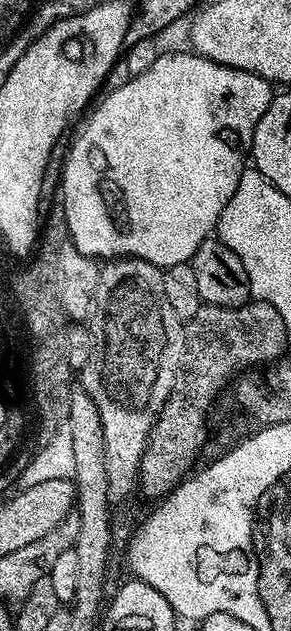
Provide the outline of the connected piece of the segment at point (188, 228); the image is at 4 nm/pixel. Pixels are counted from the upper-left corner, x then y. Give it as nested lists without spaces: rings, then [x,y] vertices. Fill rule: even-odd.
[[[162,52],[155,59],[155,63],[151,63],[151,67],[147,67],[147,71],[143,71],[143,75],[125,79],[118,89],[111,90],[105,98],[102,96],[96,102],[97,110],[95,110],[95,105],[92,112],[88,114],[90,117],[89,122],[85,125],[85,130],[68,146],[68,154],[59,174],[59,182],[61,181],[59,205],[64,210],[71,239],[78,247],[78,251],[87,257],[94,259],[138,257],[147,263],[162,267],[192,262],[197,248],[205,241],[210,240],[211,234],[216,230],[219,215],[223,215],[223,207],[227,207],[227,199],[231,199],[231,195],[235,195],[235,187],[239,187],[241,172],[247,167],[247,158],[253,148],[255,127],[259,123],[259,119],[263,119],[267,107],[273,102],[274,86],[270,82],[264,81],[259,75],[220,65],[211,58],[201,57],[195,52],[173,52]]]

